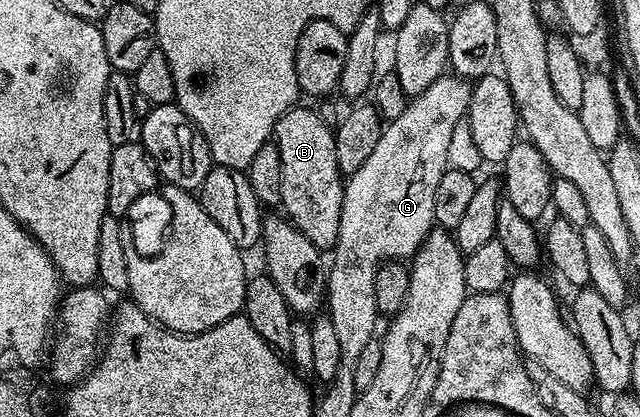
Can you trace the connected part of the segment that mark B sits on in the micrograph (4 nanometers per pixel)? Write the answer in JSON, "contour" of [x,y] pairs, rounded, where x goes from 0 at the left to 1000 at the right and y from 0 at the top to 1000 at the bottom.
{"contour":[[[464,249],[433,288],[428,338],[434,374],[441,374],[442,511],[502,604],[517,602],[528,576],[539,439],[528,403],[520,305],[492,261],[480,264],[473,249]]]}

